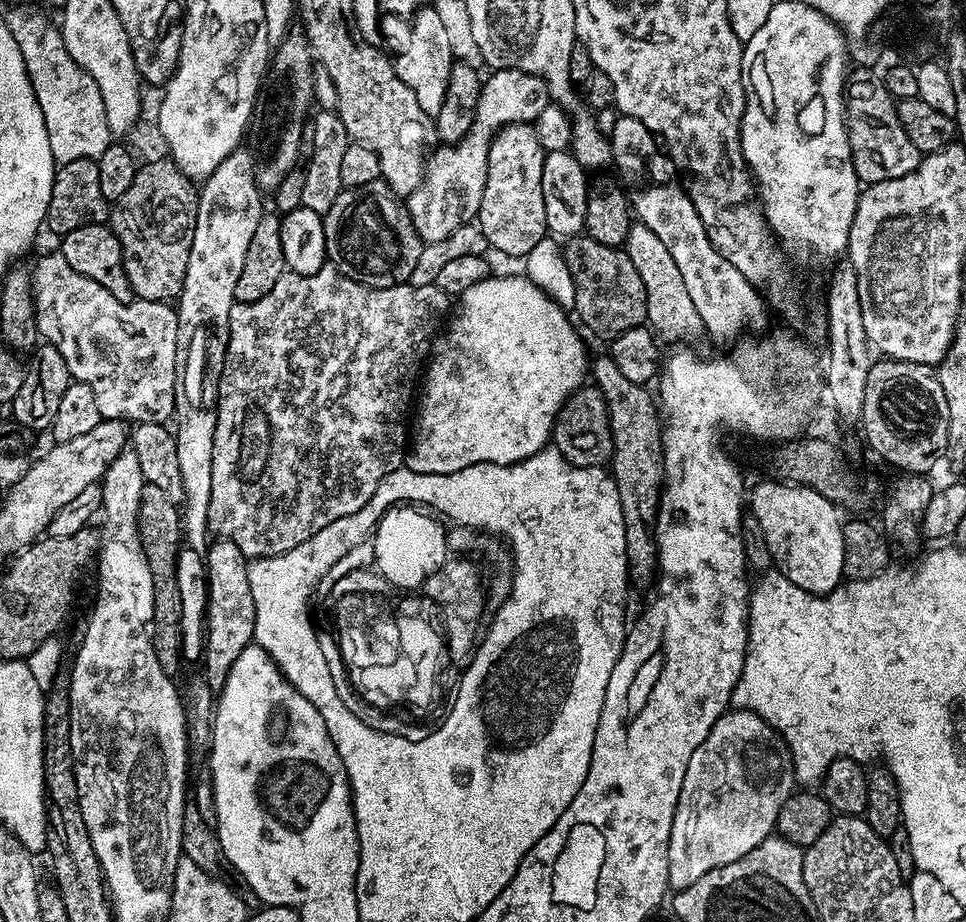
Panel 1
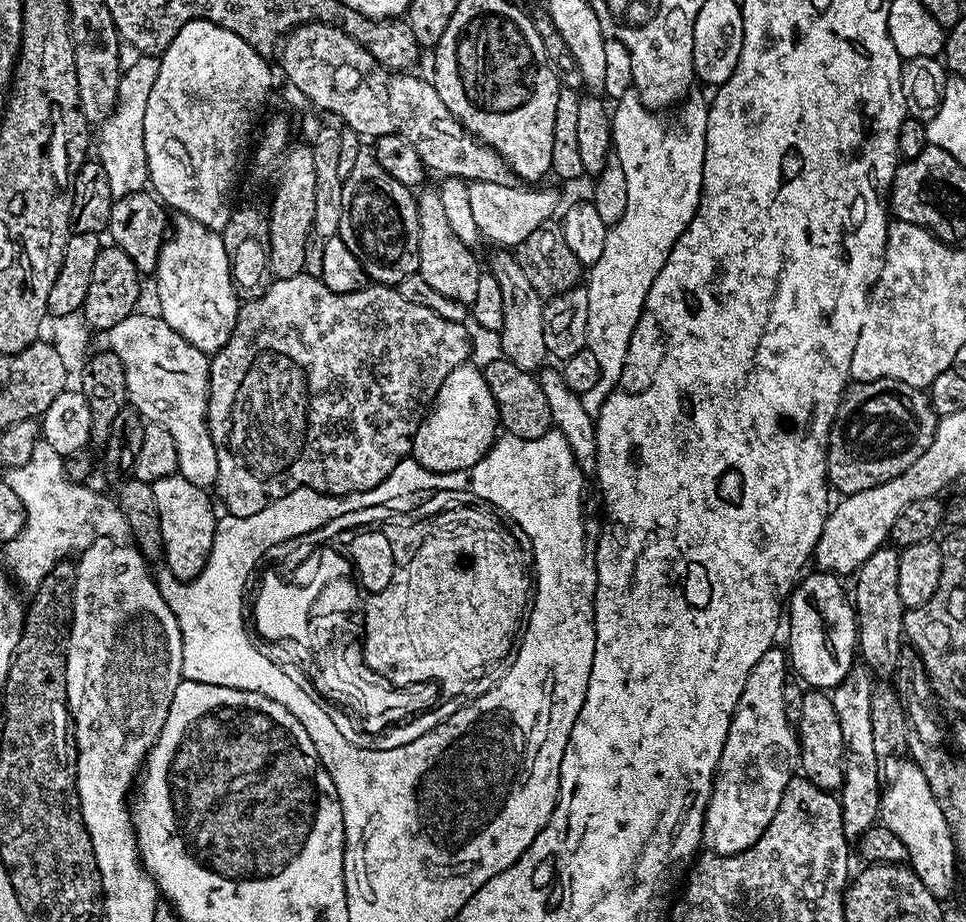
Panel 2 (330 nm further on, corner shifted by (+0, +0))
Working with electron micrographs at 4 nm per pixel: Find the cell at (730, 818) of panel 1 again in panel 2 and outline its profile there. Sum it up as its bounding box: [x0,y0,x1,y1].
[703,646,800,856]

